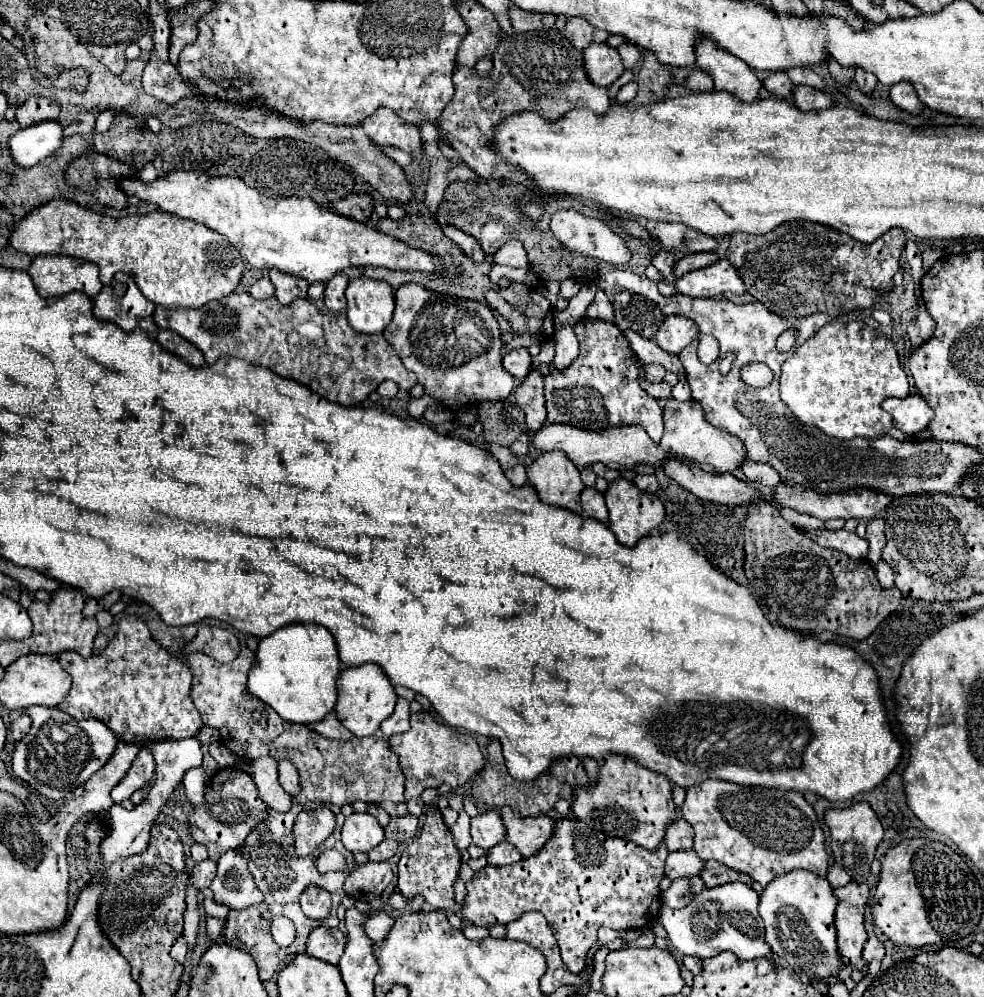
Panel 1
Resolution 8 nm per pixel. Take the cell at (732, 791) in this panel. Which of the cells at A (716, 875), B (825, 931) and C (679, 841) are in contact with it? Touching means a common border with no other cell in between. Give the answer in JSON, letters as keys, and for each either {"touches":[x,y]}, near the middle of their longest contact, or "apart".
{"A":{"touches":[731,868]},"B":{"touches":[795,869]},"C":{"touches":[688,825]}}

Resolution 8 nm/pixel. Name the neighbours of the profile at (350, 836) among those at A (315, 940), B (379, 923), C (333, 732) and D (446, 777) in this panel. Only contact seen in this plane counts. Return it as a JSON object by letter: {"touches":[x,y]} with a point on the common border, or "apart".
{"A":"apart","B":"apart","C":"apart","D":"apart"}

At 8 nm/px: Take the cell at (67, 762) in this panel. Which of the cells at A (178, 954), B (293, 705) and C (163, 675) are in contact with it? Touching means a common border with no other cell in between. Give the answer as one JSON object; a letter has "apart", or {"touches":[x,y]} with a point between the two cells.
{"A":"apart","B":"apart","C":{"touches":[89,718]}}

